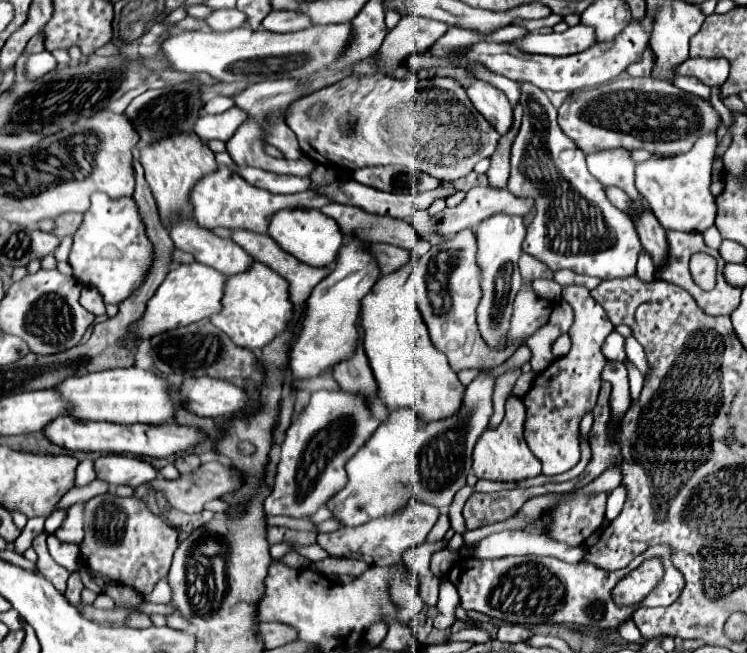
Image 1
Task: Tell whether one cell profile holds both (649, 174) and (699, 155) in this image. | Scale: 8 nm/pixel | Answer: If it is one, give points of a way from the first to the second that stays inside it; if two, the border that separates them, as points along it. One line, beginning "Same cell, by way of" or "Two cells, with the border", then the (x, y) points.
Same cell, by way of (684, 171)

